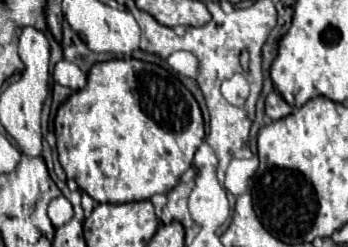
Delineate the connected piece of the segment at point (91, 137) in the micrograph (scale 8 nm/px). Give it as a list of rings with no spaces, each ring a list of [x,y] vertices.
[[[108,60],[94,64],[88,72],[86,86],[72,92],[58,108],[54,134],[58,160],[66,176],[96,202],[122,204],[166,194],[178,184],[182,174],[192,166],[194,152],[204,140],[204,120],[192,92],[174,72],[142,60]]]

